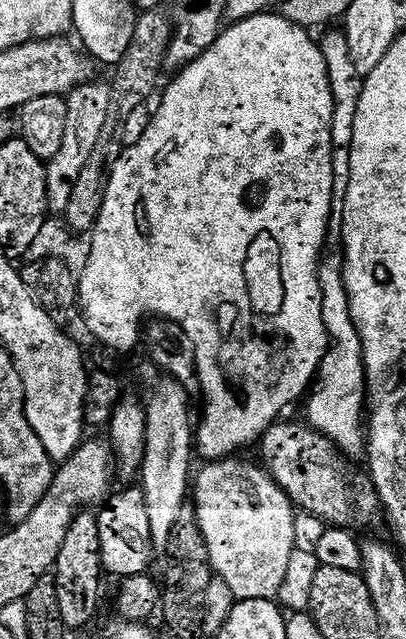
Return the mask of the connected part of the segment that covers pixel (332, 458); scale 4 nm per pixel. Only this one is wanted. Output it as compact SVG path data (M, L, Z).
M280 420L272 424L260 437L258 449L260 448L260 456L263 460L261 463L265 471L279 488L291 498L293 507L302 512L304 510L306 513L324 521L322 523L329 527L345 528L348 531L353 531L356 526L374 528L384 522L383 504L376 488L371 484L371 479L354 474L346 466L347 461L340 449L328 436L322 435L305 423L294 424L286 421Z

